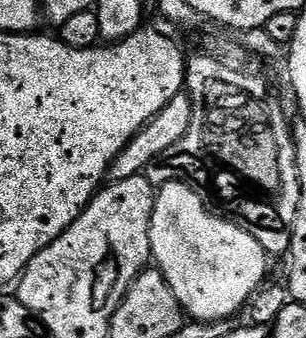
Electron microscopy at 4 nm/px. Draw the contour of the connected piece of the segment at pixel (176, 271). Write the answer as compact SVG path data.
M169 181L157 190L150 255L181 303L183 314L196 321L233 318L233 313L243 312L251 295L267 280L268 254L254 236L241 224L211 211L198 192L182 181Z

